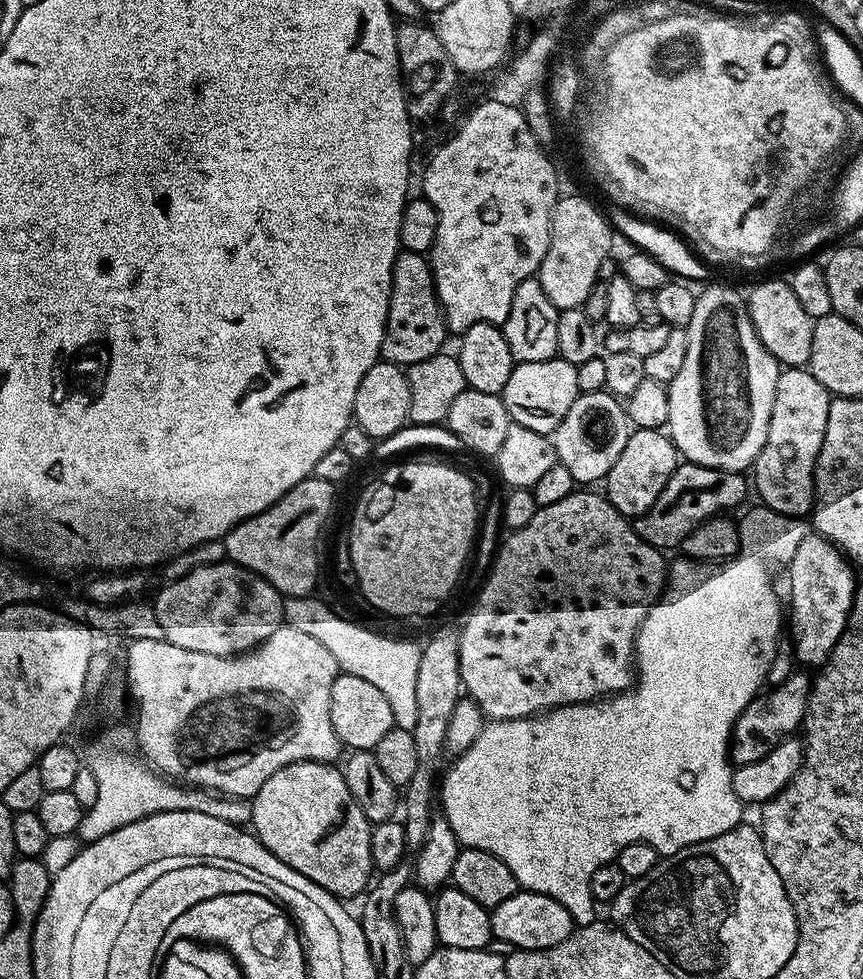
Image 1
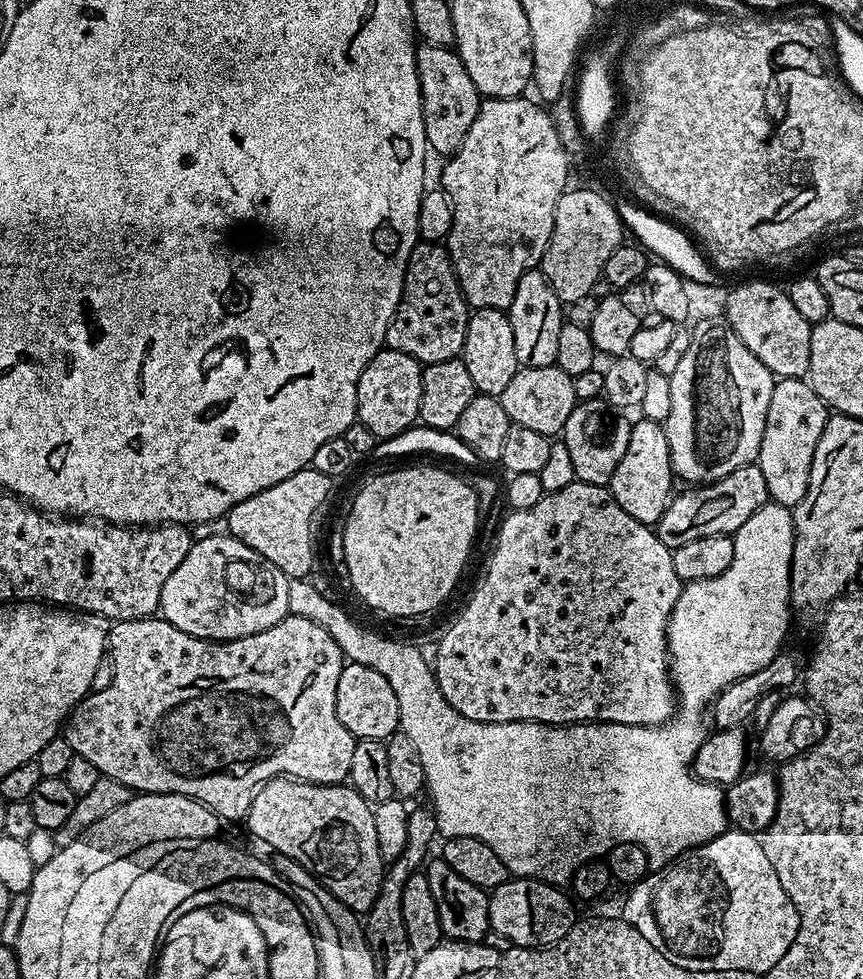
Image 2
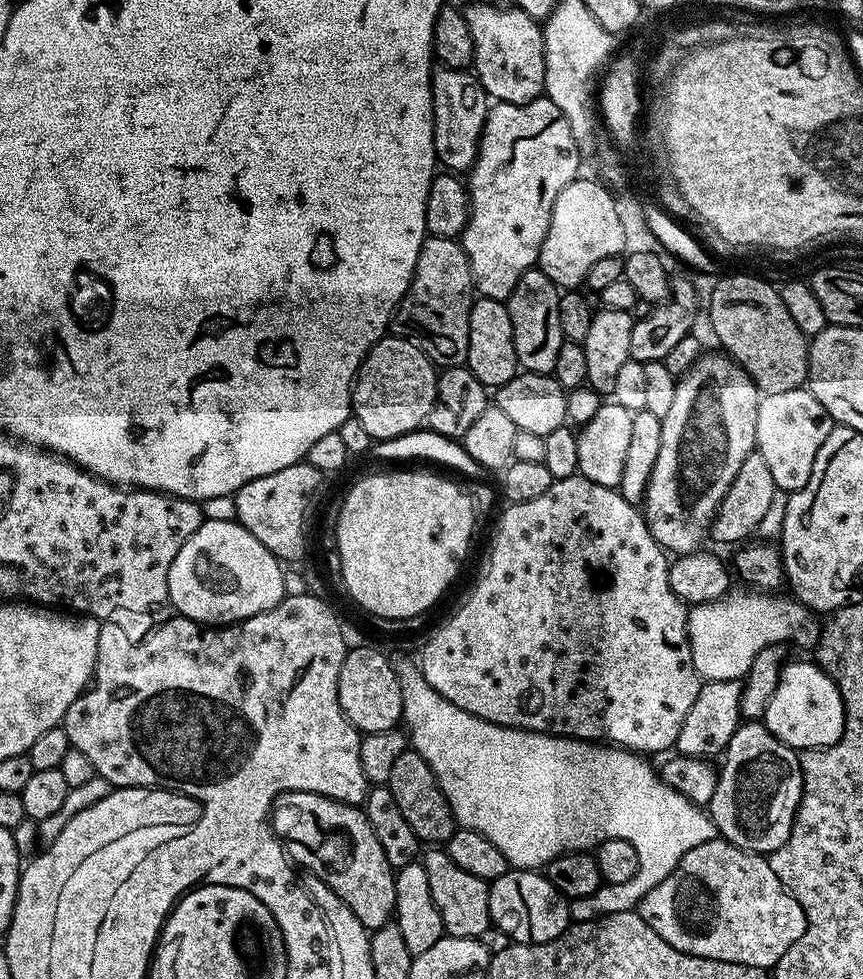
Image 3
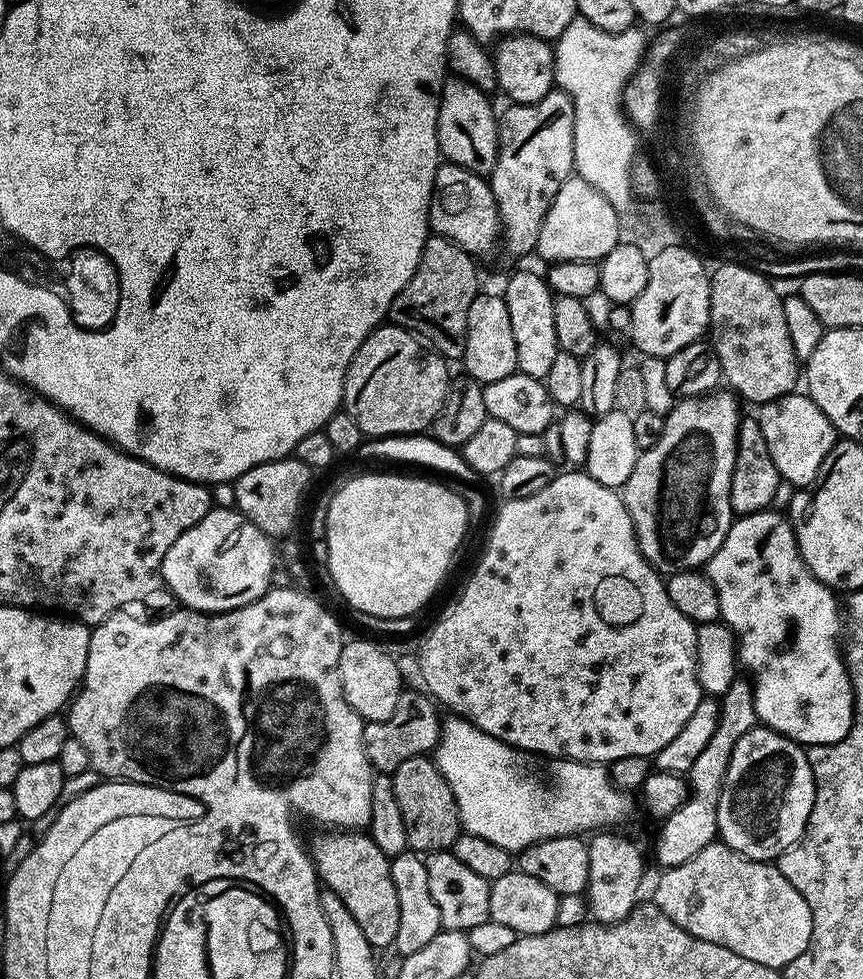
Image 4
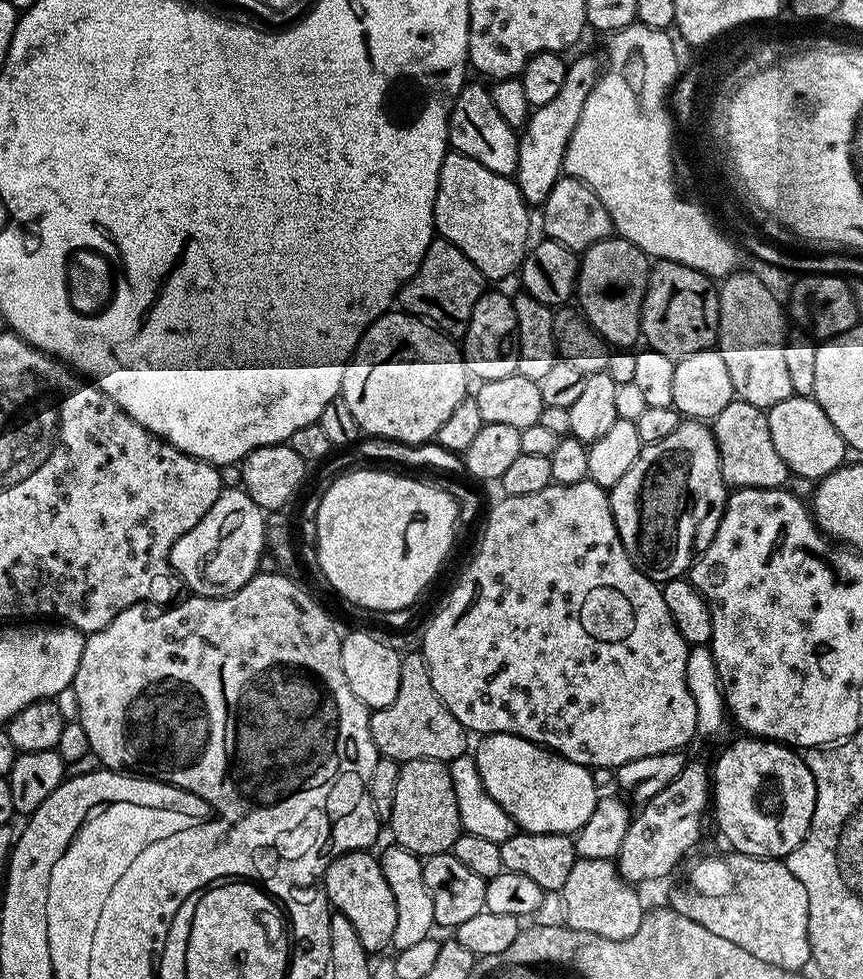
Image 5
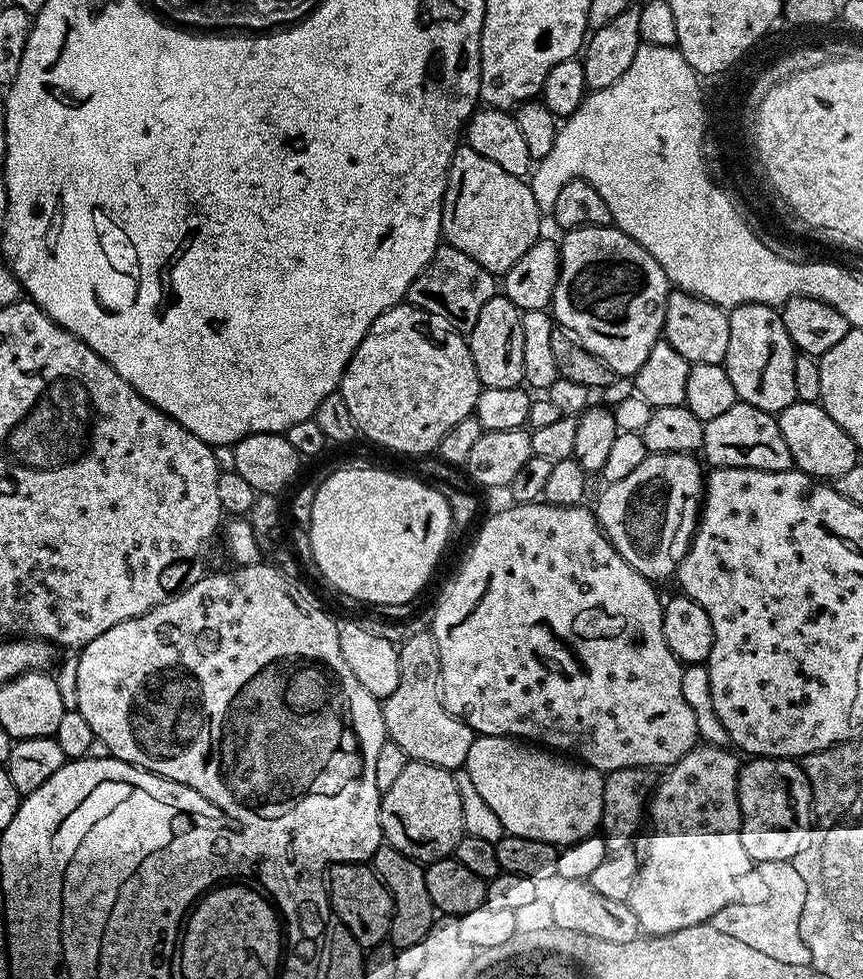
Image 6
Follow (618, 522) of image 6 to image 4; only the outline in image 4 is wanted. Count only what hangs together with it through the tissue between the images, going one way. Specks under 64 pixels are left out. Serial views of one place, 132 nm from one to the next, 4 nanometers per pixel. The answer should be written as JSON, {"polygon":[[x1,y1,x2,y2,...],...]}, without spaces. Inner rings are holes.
{"polygon":[[728,390,677,399,672,411,664,417,662,438,658,438,653,448,641,451,636,459,634,474,630,474,623,486,624,505,632,519,640,552,648,559,648,565,665,577,707,565,730,530,734,519,730,478,738,459,736,439,742,419,739,406,737,397]]}

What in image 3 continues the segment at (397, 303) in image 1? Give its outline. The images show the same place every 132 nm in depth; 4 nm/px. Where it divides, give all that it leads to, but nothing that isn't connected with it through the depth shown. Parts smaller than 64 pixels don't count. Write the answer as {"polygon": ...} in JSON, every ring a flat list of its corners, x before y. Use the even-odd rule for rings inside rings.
{"polygon":[[425,235,418,250,418,262,400,307,392,317,391,331,413,340,431,358,437,369,459,368,468,359,470,310,474,303,474,285,468,256,459,239]]}

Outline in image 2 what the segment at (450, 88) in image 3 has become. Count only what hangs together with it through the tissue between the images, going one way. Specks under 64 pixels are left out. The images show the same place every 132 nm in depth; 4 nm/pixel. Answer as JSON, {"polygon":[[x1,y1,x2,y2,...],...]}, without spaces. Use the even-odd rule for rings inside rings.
{"polygon":[[421,43,416,49,416,69,420,83,420,97,426,126,426,142,433,153,441,158,454,155,466,138,474,118,478,114,482,97,470,82,466,66,462,66,460,57,451,47]]}

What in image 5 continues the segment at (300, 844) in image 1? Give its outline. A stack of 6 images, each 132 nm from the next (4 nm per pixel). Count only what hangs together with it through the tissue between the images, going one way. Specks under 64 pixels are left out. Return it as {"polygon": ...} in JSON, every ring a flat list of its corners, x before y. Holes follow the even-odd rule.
{"polygon":[[371,851,347,852,332,860,324,871,324,895,339,915,344,916,354,930,358,930,358,942,369,954,380,952,391,945,394,926,398,923,398,909,394,907,394,893,382,874,382,866]]}

